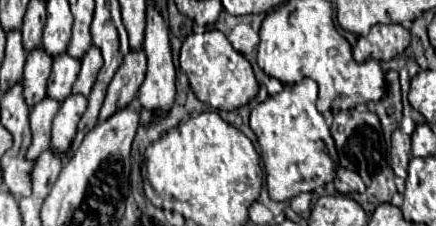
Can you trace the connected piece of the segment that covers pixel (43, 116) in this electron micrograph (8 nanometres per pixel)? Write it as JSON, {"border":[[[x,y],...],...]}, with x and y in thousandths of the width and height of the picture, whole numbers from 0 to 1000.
{"border":[[[106,425],[92,460],[83,460],[69,496],[69,558],[73,558],[73,637],[60,673],[64,699],[87,699],[106,655],[115,655],[115,566],[119,522],[128,513],[138,460]]]}

